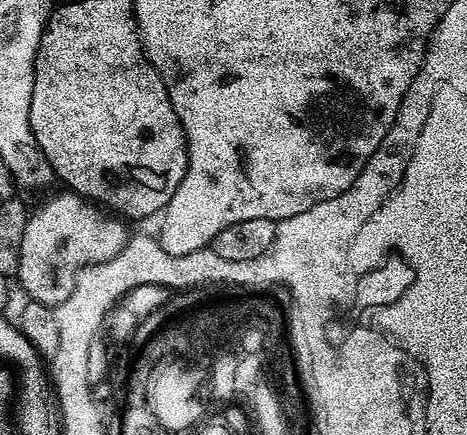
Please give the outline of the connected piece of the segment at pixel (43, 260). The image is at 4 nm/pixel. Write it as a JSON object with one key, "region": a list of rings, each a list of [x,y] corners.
{"region":[[[62,193],[49,199],[36,214],[34,211],[28,217],[17,271],[17,279],[23,285],[26,297],[52,308],[62,304],[73,292],[79,270],[113,260],[126,247],[129,239],[128,223],[122,217],[108,212],[84,195]]]}

